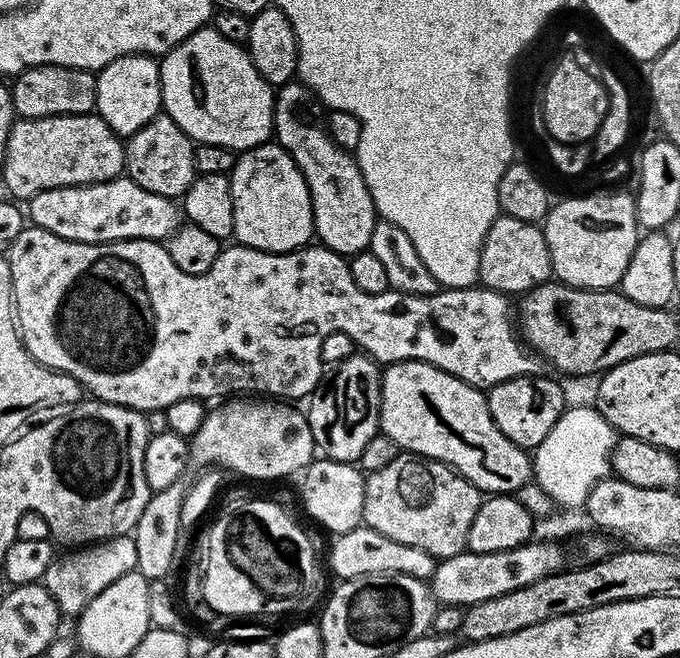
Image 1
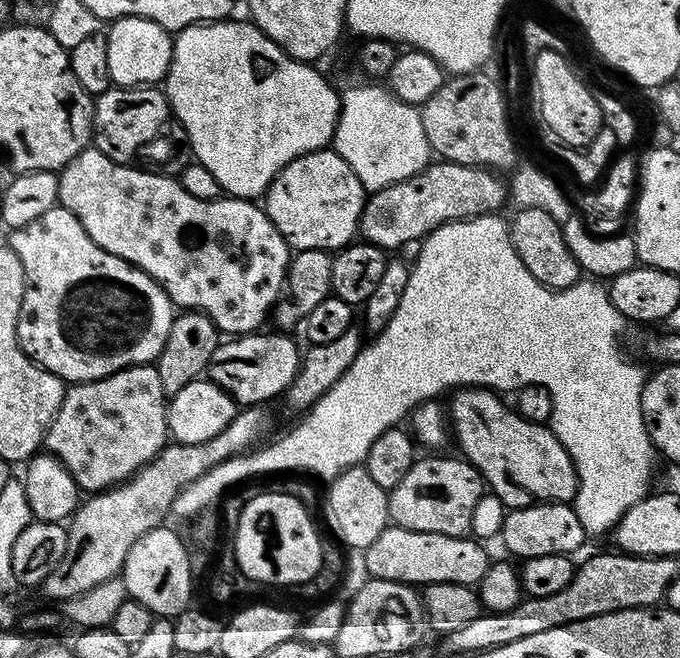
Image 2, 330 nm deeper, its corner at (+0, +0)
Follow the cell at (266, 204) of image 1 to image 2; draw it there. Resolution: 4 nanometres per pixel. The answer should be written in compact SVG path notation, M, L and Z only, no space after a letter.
M327 147L302 154L286 165L270 182L262 197L262 207L289 249L339 250L357 239L365 199L366 190L358 174L350 170L346 158Z

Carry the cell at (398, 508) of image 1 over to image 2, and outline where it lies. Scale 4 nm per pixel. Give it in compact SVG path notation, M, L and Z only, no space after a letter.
M428 454L428 457L417 459L415 464L410 466L406 478L398 482L388 492L388 518L397 528L406 530L418 530L430 534L446 534L447 536L467 537L471 533L471 518L474 515L474 508L479 500L485 496L486 485L480 477L480 472L474 465L463 458L455 460L452 456L436 456L440 454Z

